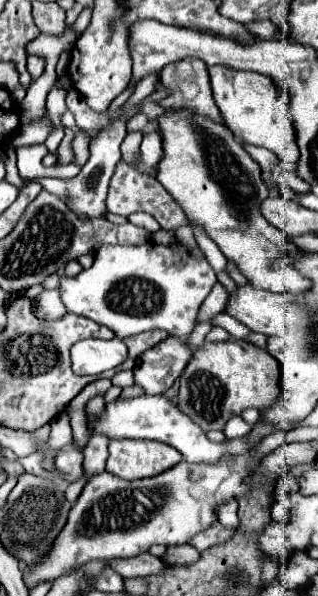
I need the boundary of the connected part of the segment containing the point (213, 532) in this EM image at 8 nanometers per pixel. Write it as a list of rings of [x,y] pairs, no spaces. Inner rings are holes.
[[[215,523],[215,525],[209,527],[207,531],[199,533],[195,539],[191,539],[189,544],[197,550],[207,549],[207,547],[211,547],[211,545],[217,545],[217,543],[227,541],[233,533],[235,533],[233,529],[227,529],[227,527],[223,527],[221,523]]]

